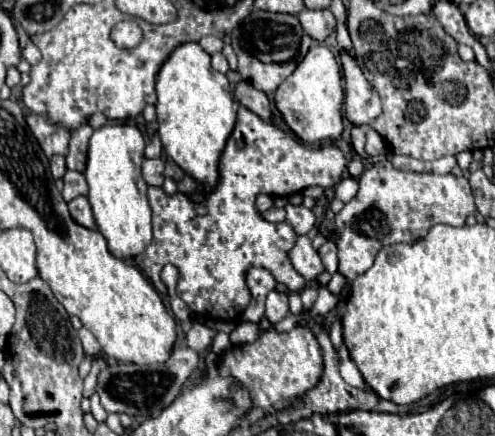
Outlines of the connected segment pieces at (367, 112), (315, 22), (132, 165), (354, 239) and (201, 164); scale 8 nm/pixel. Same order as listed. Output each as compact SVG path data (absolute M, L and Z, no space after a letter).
M346 50L340 52L340 60L342 60L344 78L346 78L344 80L346 118L356 126L368 126L382 112L382 102L378 94L372 90L372 86L368 84L368 80L364 78L356 60Z
M302 10L298 14L298 20L306 34L318 42L324 42L326 36L336 28L336 20L330 10Z
M107 123L94 130L88 146L86 160L86 182L88 182L88 202L94 212L96 226L108 242L108 250L118 256L136 256L146 250L152 242L152 211L147 188L142 178L141 165L144 160L146 139L136 125L128 123Z
M388 160L376 162L364 170L358 178L360 190L346 204L348 226L340 234L338 246L338 272L348 280L368 270L382 246L398 242L416 242L428 234L434 224L464 226L466 218L476 212L474 196L468 180L454 174L418 174L396 170Z
M184 42L172 50L156 74L156 112L160 140L166 154L208 190L218 180L220 152L234 130L237 113L226 74L212 70L210 54L198 42Z

